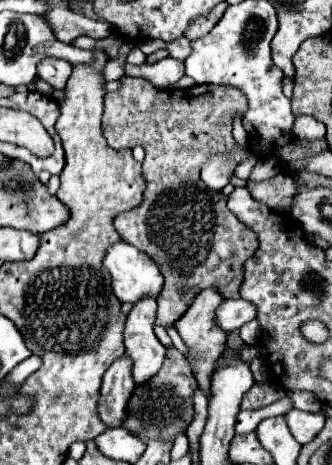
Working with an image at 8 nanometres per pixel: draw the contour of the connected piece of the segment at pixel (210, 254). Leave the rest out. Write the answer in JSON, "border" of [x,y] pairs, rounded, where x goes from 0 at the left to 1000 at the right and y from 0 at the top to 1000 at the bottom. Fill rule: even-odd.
{"border":[[[370,163],[358,172],[358,194],[322,198],[310,211],[316,241],[310,241],[310,284],[346,323],[377,323],[401,314],[431,314],[443,335],[431,348],[431,374],[443,387],[437,430],[425,443],[364,456],[346,469],[346,495],[352,503],[413,529],[425,542],[437,542],[485,581],[497,611],[485,624],[485,637],[473,637],[473,697],[503,701],[539,688],[581,641],[611,619],[666,619],[678,624],[678,641],[720,641],[720,615],[732,602],[732,568],[744,555],[762,551],[774,538],[771,503],[732,486],[720,469],[684,447],[684,422],[666,413],[617,404],[617,396],[599,383],[605,353],[630,344],[630,335],[648,335],[654,327],[702,327],[714,318],[714,305],[696,292],[702,275],[702,249],[720,245],[732,254],[732,241],[744,232],[738,202],[720,189],[702,185],[575,185],[551,194],[473,194],[431,168],[383,168]],[[563,426],[575,434],[605,426],[605,443],[654,443],[654,452],[605,452],[605,443],[563,443]]]}

